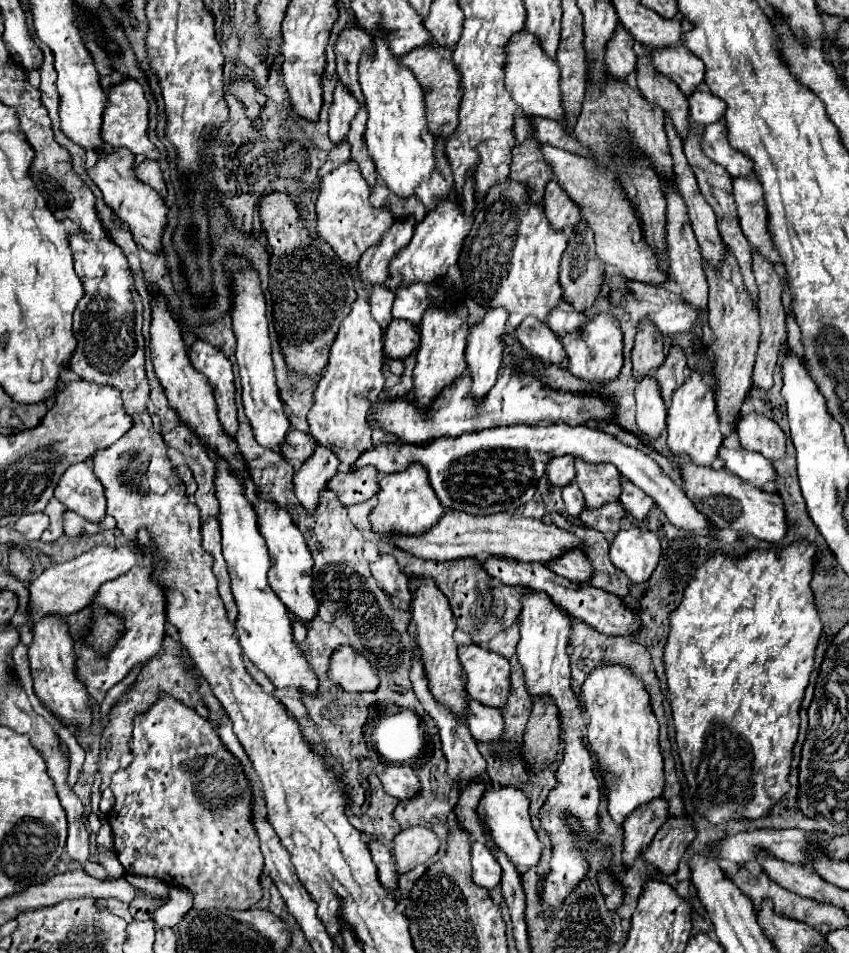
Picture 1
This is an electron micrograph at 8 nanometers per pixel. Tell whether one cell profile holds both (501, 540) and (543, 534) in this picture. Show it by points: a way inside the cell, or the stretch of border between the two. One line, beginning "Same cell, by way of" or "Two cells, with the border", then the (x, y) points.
Same cell, by way of (522, 540)

